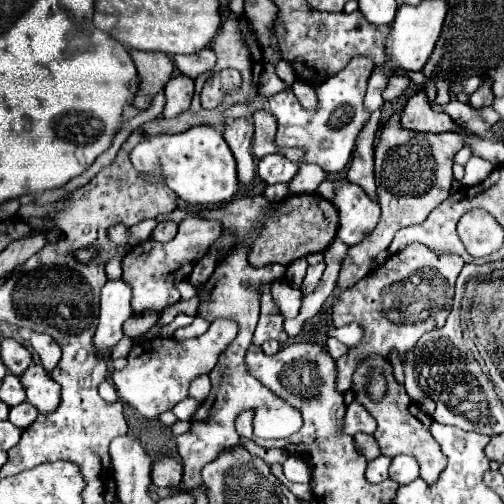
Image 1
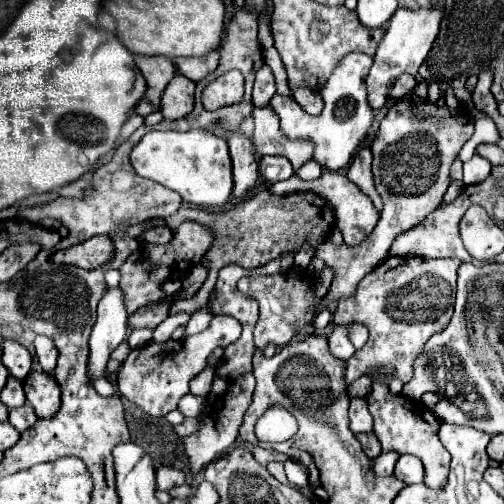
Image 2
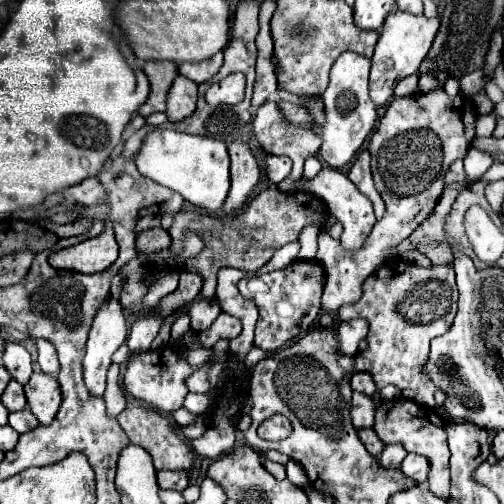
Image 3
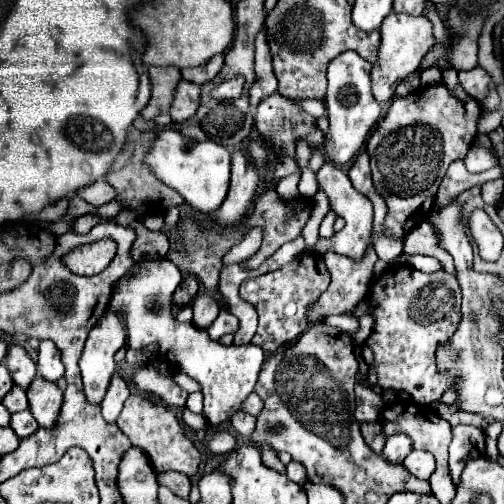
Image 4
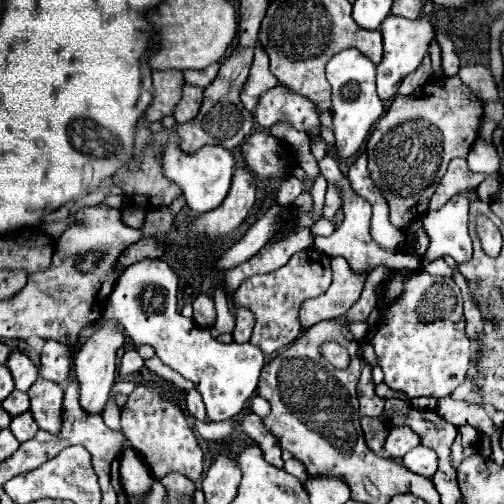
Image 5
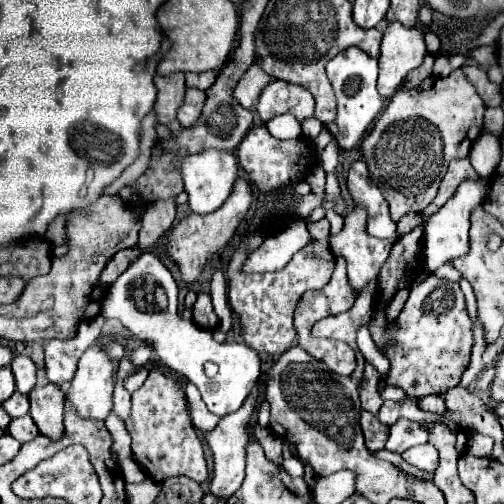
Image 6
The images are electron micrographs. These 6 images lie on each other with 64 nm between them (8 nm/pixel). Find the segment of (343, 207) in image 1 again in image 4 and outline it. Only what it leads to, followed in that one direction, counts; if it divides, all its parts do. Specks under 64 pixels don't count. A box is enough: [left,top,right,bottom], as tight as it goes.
[316,162,372,260]

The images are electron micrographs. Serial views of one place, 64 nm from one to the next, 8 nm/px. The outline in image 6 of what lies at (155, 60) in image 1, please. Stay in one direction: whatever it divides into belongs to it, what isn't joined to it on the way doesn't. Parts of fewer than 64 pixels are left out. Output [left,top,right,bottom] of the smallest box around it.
[154,72,186,124]

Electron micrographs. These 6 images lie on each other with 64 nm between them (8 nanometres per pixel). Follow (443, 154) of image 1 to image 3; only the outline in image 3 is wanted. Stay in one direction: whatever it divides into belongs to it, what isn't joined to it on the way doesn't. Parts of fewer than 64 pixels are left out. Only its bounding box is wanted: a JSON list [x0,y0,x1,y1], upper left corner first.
[316,90,476,312]

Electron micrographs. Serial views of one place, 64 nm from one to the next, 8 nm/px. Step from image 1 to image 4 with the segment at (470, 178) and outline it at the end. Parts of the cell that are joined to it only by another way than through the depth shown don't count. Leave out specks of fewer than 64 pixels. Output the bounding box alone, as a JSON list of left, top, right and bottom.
[464,146,496,172]

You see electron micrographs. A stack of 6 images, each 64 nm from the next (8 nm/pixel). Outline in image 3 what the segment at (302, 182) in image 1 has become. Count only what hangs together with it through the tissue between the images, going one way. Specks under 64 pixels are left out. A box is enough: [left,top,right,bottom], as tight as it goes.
[302,156,322,178]

